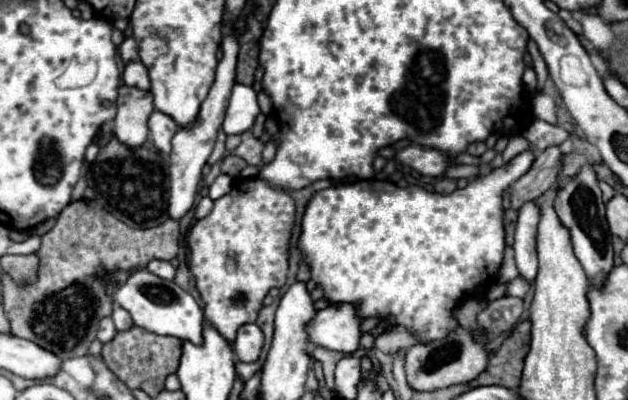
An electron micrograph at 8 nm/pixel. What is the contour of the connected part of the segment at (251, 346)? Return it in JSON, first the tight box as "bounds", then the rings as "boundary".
{"bounds":[234,323,264,363],"boundary":[[[248,323],[238,329],[238,337],[234,341],[234,353],[238,361],[244,361],[244,363],[258,361],[262,347],[264,347],[264,333],[260,331],[258,325]]]}

